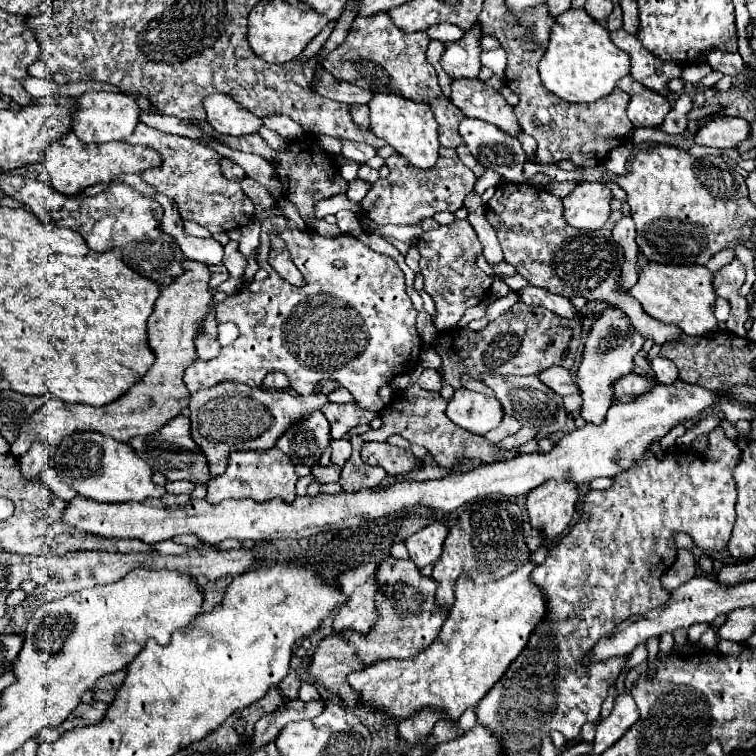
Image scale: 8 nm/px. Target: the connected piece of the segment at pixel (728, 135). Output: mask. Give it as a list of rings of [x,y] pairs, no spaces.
[[[716,117],[714,121],[700,127],[694,135],[694,143],[716,147],[716,149],[734,149],[738,141],[746,139],[750,133],[750,123],[740,117]]]

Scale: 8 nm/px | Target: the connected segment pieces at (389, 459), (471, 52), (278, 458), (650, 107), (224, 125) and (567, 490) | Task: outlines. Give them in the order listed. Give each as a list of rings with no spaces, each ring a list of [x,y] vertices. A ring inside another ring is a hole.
[[[364,443],[362,461],[382,467],[388,475],[404,475],[424,465],[422,459],[414,457],[410,449],[394,447],[390,443]]]
[[[474,25],[458,43],[446,43],[446,51],[440,59],[442,69],[452,79],[476,79],[480,73],[480,31]]]
[[[272,447],[270,451],[234,451],[230,455],[230,465],[220,477],[212,477],[208,481],[206,499],[210,503],[220,503],[222,499],[254,499],[256,503],[264,503],[274,497],[282,497],[286,503],[296,497],[296,481],[298,475],[294,471],[294,463]]]
[[[630,75],[622,77],[618,81],[618,87],[626,93],[630,93],[630,105],[628,105],[628,119],[634,127],[658,127],[666,113],[670,111],[670,101],[654,91],[648,91],[638,81],[634,81]]]
[[[212,93],[204,99],[206,119],[214,131],[222,135],[250,135],[262,127],[262,119],[240,107],[222,93]]]
[[[546,481],[526,497],[530,525],[540,531],[542,541],[556,541],[576,513],[578,487],[574,483]]]

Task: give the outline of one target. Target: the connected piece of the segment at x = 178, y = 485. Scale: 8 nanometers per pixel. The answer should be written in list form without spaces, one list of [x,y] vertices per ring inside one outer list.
[[[176,481],[176,483],[166,483],[166,491],[168,493],[174,493],[174,495],[180,495],[180,493],[192,493],[194,489],[194,483],[190,481]]]

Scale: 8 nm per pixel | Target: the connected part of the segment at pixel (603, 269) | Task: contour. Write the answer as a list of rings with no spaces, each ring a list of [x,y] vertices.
[[[500,183],[494,197],[488,201],[486,219],[494,227],[498,241],[504,251],[504,261],[512,263],[518,273],[530,281],[530,285],[544,287],[552,293],[570,297],[586,297],[608,301],[614,307],[620,307],[636,331],[650,339],[654,345],[664,345],[668,341],[682,339],[682,331],[674,325],[658,323],[658,319],[644,313],[642,305],[636,303],[630,293],[618,285],[624,265],[624,251],[612,239],[612,227],[622,217],[622,211],[612,211],[606,225],[598,231],[574,229],[568,223],[560,221],[560,203],[562,199],[548,193],[544,187],[532,187],[528,183]]]

